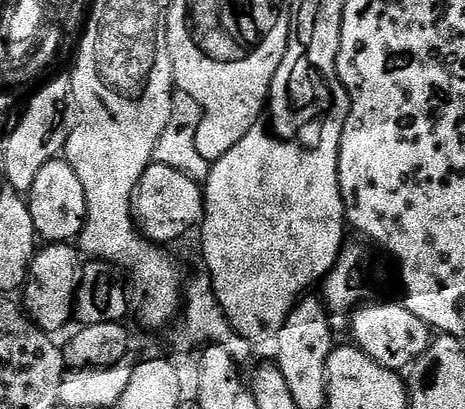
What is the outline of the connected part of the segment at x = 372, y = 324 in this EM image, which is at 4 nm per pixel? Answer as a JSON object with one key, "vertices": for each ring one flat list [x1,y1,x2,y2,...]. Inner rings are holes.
{"vertices":[[372,302,355,309,350,317,350,328,352,324,355,347,366,353,374,362,389,368,391,372,403,373,411,369,416,360,422,358,422,354,426,354,434,339,434,332,403,302,388,303]]}

